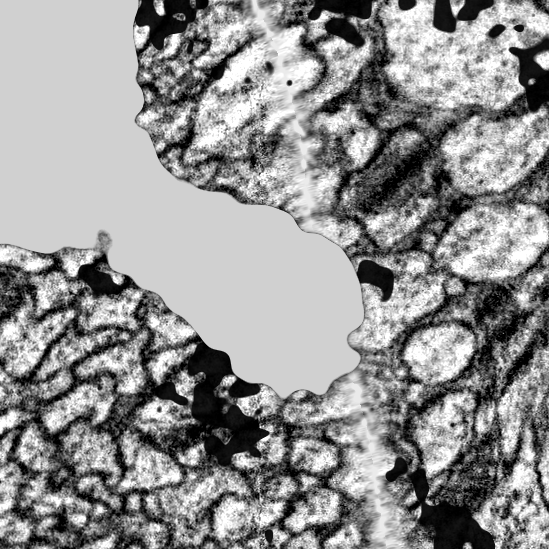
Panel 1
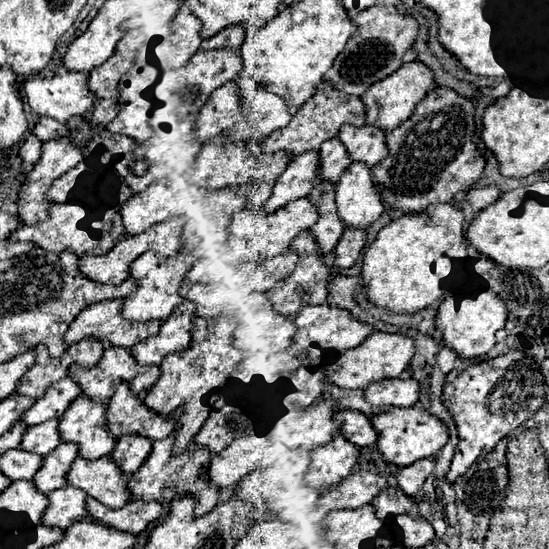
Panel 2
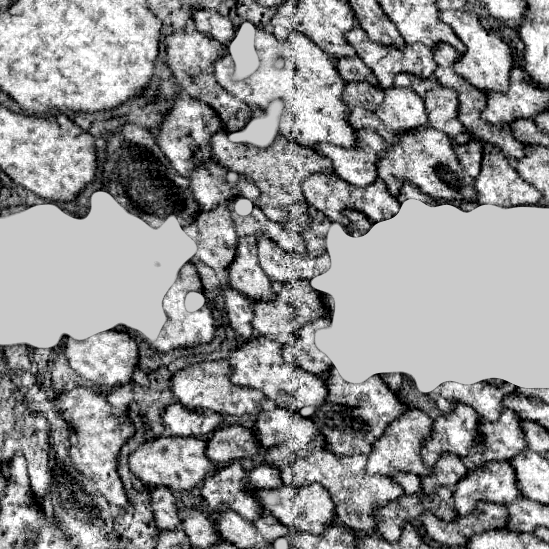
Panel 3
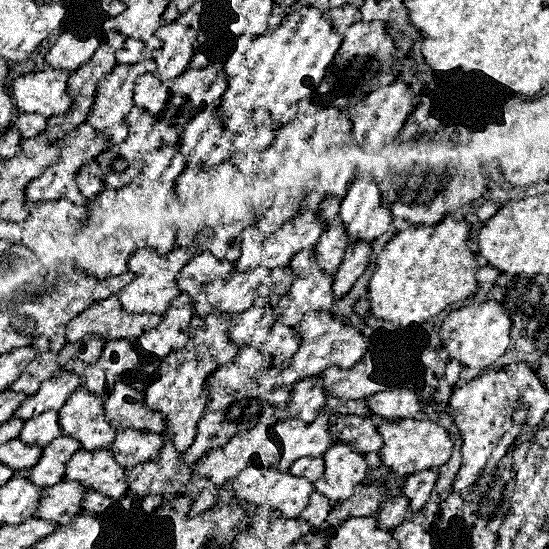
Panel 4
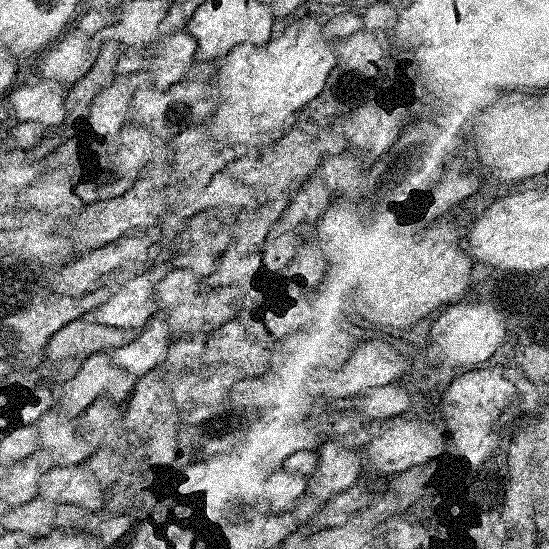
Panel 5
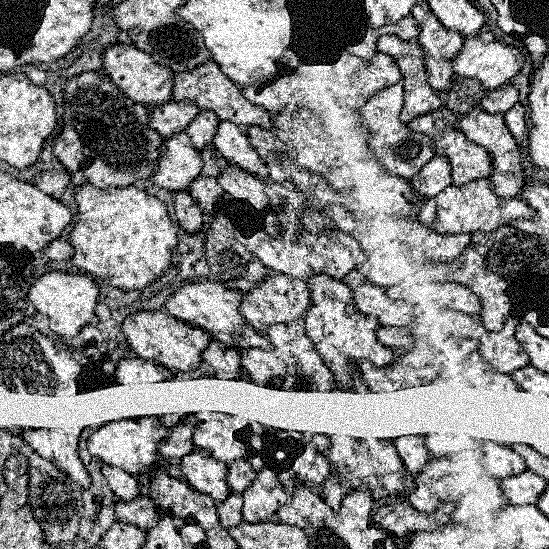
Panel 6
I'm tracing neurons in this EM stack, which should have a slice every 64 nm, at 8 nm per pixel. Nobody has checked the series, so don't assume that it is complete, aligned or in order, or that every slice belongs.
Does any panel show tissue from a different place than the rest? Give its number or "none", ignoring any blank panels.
none

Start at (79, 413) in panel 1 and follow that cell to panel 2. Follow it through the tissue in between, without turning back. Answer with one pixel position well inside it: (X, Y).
(100, 382)

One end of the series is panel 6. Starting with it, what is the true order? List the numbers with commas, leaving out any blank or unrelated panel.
6, 2, 4, 5, 3, 1

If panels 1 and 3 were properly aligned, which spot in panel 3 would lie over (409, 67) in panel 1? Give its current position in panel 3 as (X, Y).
(136, 75)

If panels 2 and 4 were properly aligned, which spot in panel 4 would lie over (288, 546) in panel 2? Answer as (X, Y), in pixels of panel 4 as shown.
(292, 536)

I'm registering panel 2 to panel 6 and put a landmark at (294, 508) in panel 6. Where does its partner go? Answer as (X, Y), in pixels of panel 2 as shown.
(255, 504)

